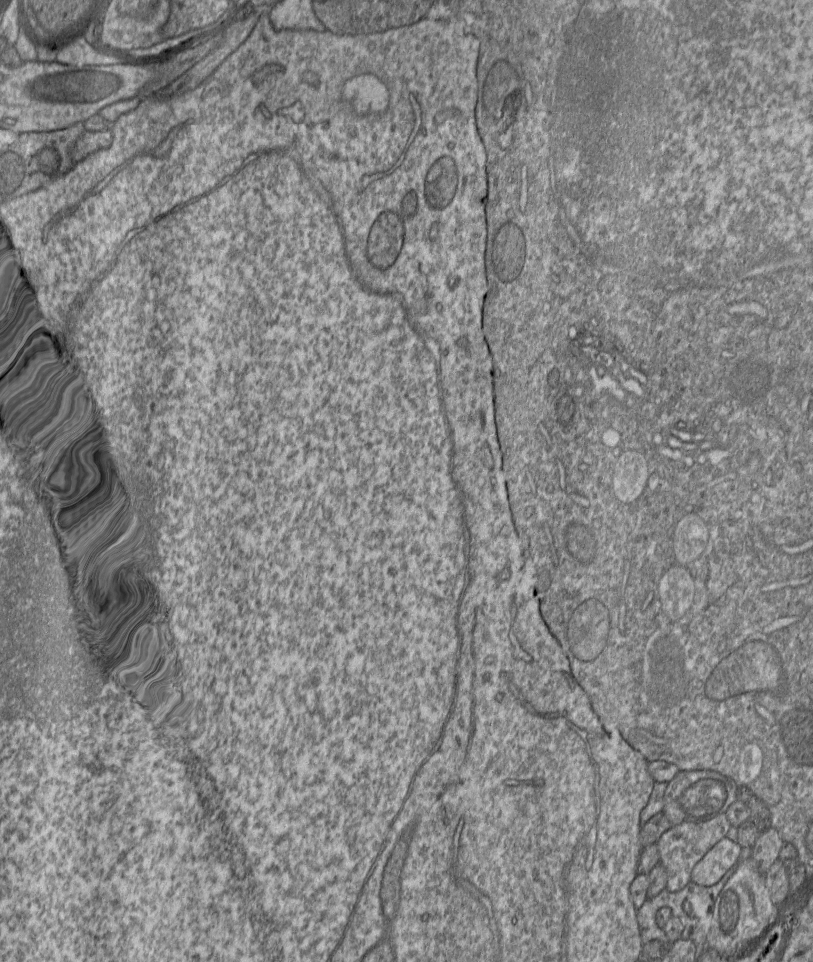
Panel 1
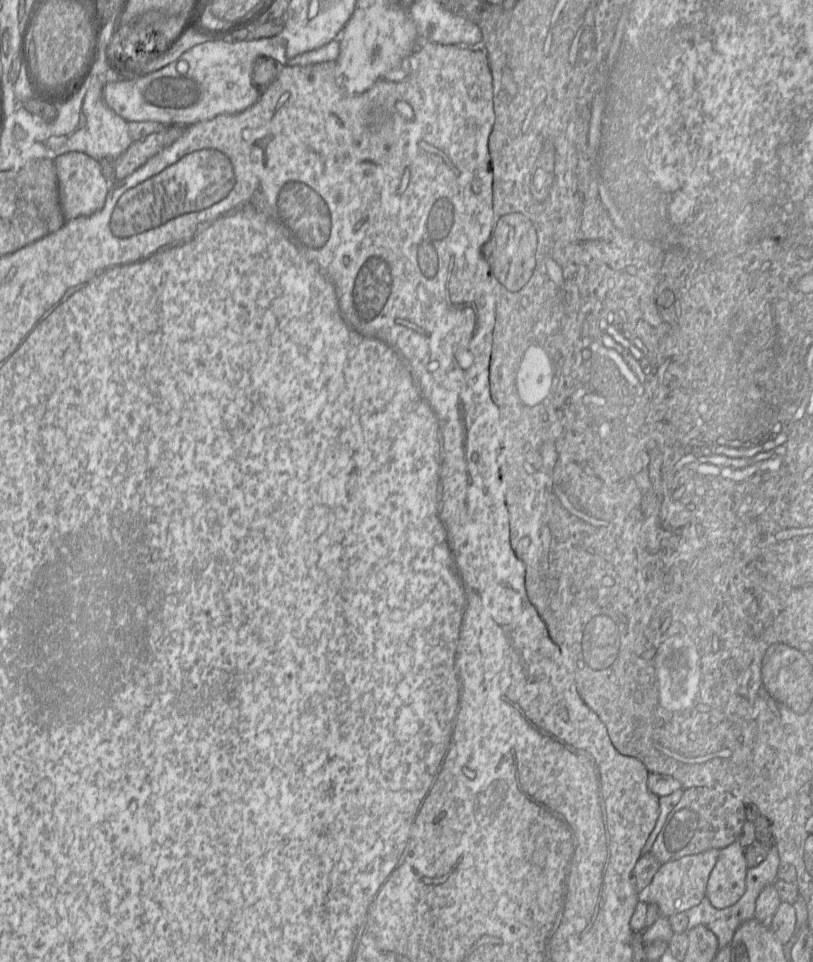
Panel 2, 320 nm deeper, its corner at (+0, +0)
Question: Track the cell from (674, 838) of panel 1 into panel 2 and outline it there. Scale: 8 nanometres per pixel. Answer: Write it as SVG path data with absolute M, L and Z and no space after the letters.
M709 849L699 854L684 856L661 864L649 886L639 895L639 900L647 904L657 904L661 915L665 917L686 912L699 905L706 897L707 882L716 864L719 851L718 849Z

